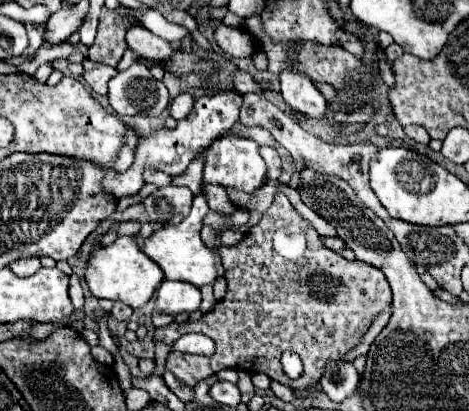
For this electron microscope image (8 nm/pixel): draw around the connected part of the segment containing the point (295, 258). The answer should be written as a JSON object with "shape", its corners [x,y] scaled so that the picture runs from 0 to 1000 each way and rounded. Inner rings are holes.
{"shape":[[[603,467],[586,472],[586,487],[561,521],[557,540],[539,550],[510,594],[484,603],[471,628],[484,681],[480,725],[424,779],[394,779],[390,788],[365,783],[360,793],[330,798],[330,832],[348,832],[356,842],[369,842],[382,818],[403,808],[437,813],[458,832],[458,856],[450,866],[394,861],[382,852],[365,852],[356,861],[356,900],[403,939],[416,939],[424,925],[463,910],[475,895],[501,895],[531,910],[561,905],[578,925],[591,925],[625,949],[663,944],[680,934],[684,915],[693,910],[693,891],[757,847],[787,803],[791,783],[808,769],[808,759],[834,740],[834,710],[821,667],[778,637],[736,633],[727,618],[697,608],[672,555],[659,550],[629,506],[620,506],[620,491]],[[608,852],[638,861],[638,871],[646,876],[650,900],[646,915],[633,925],[620,925],[599,895],[599,861]]]}

